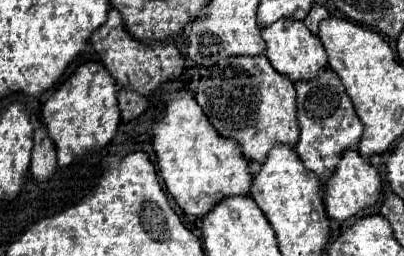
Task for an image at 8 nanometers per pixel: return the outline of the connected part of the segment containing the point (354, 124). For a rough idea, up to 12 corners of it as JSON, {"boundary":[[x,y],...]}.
{"boundary":[[329,66],[295,82],[295,152],[321,182],[363,124]]}

